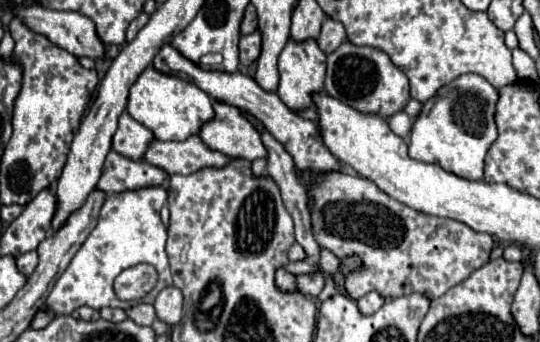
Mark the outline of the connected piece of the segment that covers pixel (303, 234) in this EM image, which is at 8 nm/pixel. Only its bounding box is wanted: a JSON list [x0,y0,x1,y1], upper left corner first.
[240,111,320,275]

